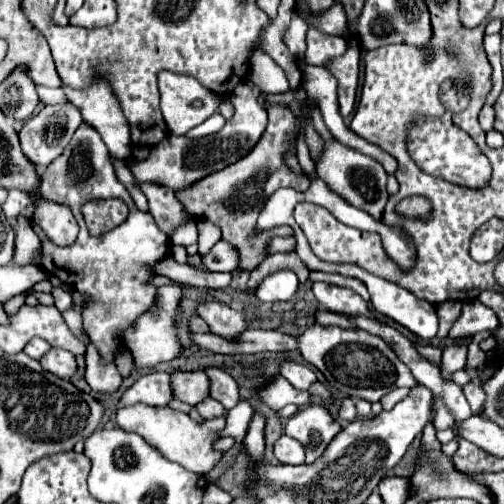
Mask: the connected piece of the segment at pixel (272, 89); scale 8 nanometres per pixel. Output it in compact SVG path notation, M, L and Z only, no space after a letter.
M255 51L249 63L249 81L263 93L287 93L289 83L283 69L263 51Z

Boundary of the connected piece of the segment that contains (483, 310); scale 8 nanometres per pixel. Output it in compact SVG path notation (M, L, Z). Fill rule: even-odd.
M475 299L463 302L461 315L453 323L449 337L465 339L465 337L473 337L475 333L481 333L481 331L495 333L497 329L499 329L499 319L495 317L493 309L489 309L487 305L483 305L478 299Z

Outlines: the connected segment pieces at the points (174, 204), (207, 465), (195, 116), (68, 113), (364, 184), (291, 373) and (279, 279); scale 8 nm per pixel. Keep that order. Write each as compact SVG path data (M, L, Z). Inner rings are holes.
M137 181L137 187L145 193L147 201L149 201L149 209L151 215L155 217L159 229L163 229L163 233L171 235L173 227L179 225L185 219L191 219L183 213L183 209L179 209L179 201L175 201L175 193L171 189L167 189L161 183L141 183Z
M135 403L129 407L121 407L117 411L117 423L125 431L139 433L147 443L155 445L169 461L183 465L187 471L209 473L223 459L223 453L213 449L213 443L219 439L219 433L225 429L225 417L197 423L189 415L185 415L181 411L173 411L169 407L155 409L155 407L149 407L145 403Z
M173 71L159 73L159 93L161 93L161 111L173 135L185 135L193 127L209 119L219 107L219 99L215 99L213 93L207 87L203 87L195 77L173 73Z
M49 105L43 107L35 117L31 117L29 121L25 121L23 129L19 131L19 139L21 139L21 149L25 153L25 157L39 169L43 171L47 165L51 165L67 147L67 143L71 141L73 133L77 131L77 127L83 123L83 117L79 117L79 109L75 109L75 105Z
M331 141L325 143L325 151L321 155L321 161L317 163L317 175L321 177L321 181L327 183L327 187L337 193L339 197L343 197L349 205L369 213L373 219L381 219L385 203L389 199L389 193L385 189L387 183L387 173L381 167L381 163L377 163L375 159L345 147L339 141Z
M281 361L281 375L295 387L295 389L301 389L301 391L307 391L311 383L317 381L315 373L307 367L307 365L301 365L301 363L295 363L295 361Z
M279 271L273 273L271 277L267 277L259 289L257 289L257 297L261 301L289 301L299 289L299 281L297 275L293 271Z

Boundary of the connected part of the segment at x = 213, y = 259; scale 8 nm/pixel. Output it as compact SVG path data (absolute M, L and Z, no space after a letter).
M219 241L211 253L207 257L201 257L203 265L209 269L209 271L235 271L237 269L237 263L239 263L239 257L235 253L235 249L231 245L227 245L225 241Z

